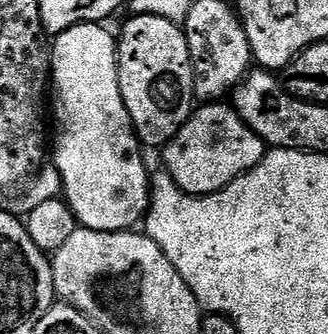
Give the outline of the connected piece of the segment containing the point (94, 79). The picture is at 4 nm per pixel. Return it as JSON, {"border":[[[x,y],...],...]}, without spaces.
{"border":[[[79,23],[77,27],[66,29],[61,35],[55,36],[54,42],[51,44],[50,91],[53,96],[56,94],[56,140],[53,143],[51,140],[50,143],[50,159],[56,172],[60,175],[62,199],[68,204],[79,226],[95,231],[127,231],[135,228],[147,216],[150,198],[150,167],[144,164],[143,153],[145,154],[145,152],[142,150],[140,140],[136,137],[136,131],[132,128],[132,119],[126,113],[126,105],[122,101],[122,89],[120,88],[118,64],[116,63],[118,43],[114,35],[111,35],[106,28],[107,26],[99,23]]]}

